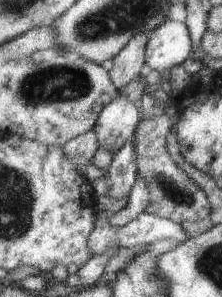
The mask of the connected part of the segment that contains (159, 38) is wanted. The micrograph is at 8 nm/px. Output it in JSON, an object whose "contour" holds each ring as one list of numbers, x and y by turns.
{"contour":[[163,23,149,33,146,52,147,70,161,72,185,63,191,56,193,43,185,23]]}

